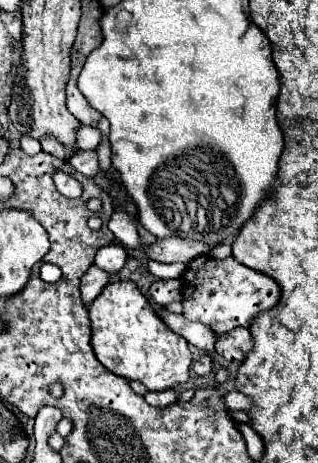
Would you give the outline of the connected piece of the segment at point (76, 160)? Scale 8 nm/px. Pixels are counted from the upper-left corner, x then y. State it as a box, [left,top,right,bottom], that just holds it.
[68,151,100,177]

